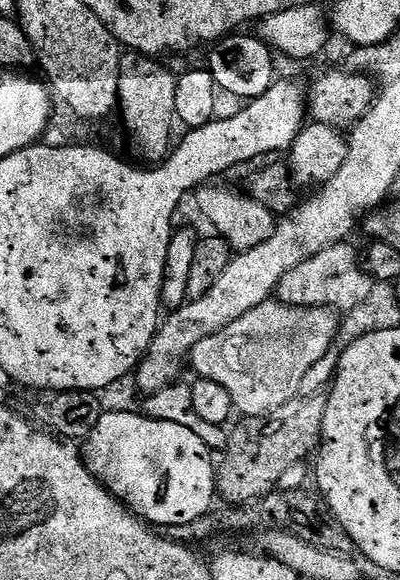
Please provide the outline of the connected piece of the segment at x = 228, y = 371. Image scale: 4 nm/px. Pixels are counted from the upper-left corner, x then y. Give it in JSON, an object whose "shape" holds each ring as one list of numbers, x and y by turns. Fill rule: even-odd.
{"shape":[[278,299,262,302,254,311,246,311,242,319,230,323,222,331,202,339,194,346,190,354,190,369,196,372,197,378,205,377,230,391,233,410,245,417,261,417,282,403,300,396,302,378,322,355,333,352,332,344,340,333,340,321,337,310,322,307,294,307,283,305]]}

